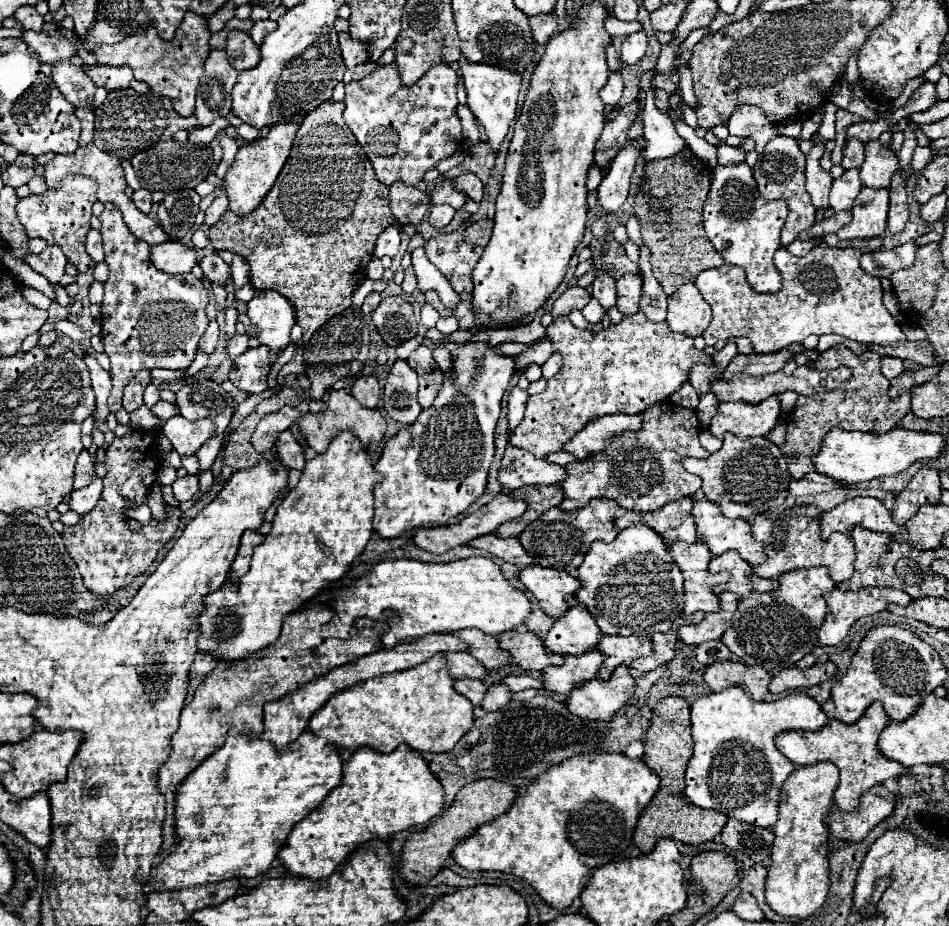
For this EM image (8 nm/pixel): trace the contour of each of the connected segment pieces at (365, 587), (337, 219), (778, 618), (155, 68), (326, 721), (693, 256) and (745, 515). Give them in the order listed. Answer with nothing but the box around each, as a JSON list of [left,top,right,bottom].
[[331,557,531,647],[209,101,395,341],[721,567,835,671],[91,13,211,117],[309,653,473,753],[633,147,723,295],[683,433,791,519]]

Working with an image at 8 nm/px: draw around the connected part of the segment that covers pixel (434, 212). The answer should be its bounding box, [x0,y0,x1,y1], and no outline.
[429,205,455,229]

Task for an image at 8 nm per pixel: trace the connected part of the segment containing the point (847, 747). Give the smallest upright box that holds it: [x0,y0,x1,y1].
[775,701,911,811]

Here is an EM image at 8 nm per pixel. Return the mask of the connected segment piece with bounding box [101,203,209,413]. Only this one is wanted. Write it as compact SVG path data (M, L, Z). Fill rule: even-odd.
M105 203L105 211L101 213L101 235L105 245L105 263L109 265L109 279L105 283L105 299L101 303L101 337L105 343L105 353L111 361L112 389L109 395L109 409L111 413L117 413L121 409L121 397L125 385L135 377L141 369L153 369L153 367L165 367L165 369L187 369L197 353L197 343L209 323L205 315L205 307L209 303L207 289L203 287L203 281L197 279L193 273L181 273L181 275L169 275L161 273L151 261L149 253L151 247L137 239L129 227L125 225L121 211L117 205Z

